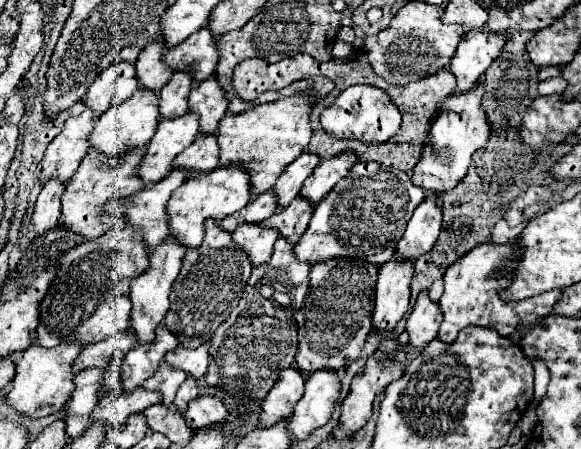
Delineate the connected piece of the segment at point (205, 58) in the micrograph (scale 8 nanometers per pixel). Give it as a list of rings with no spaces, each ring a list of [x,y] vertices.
[[[203,27],[197,33],[189,35],[181,45],[169,49],[161,61],[165,61],[173,71],[189,71],[193,73],[193,87],[201,81],[209,79],[215,71],[219,59],[219,51],[215,47],[215,39]]]

